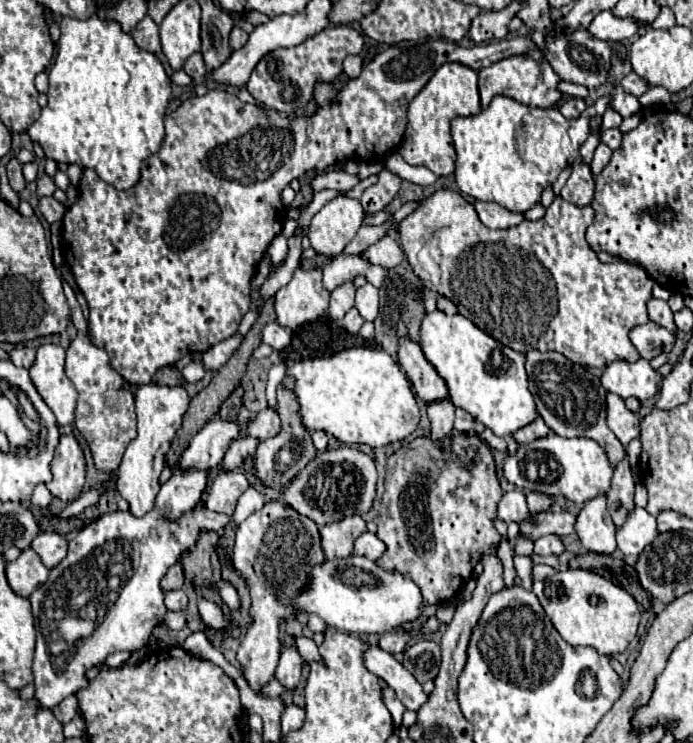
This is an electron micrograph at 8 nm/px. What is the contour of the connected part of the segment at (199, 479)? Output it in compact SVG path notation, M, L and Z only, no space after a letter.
M178 467L172 477L160 487L156 507L168 517L178 519L182 513L194 509L208 483L208 469Z

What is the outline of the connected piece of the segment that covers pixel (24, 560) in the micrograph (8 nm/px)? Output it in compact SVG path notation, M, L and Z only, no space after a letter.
M34 549L22 551L22 555L8 563L6 577L12 587L12 591L20 597L30 597L30 593L38 587L42 587L48 579L48 569L40 561L38 553Z

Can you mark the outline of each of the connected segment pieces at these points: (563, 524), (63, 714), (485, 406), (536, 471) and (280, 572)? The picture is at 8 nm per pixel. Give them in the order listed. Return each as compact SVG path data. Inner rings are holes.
M562 511L562 513L536 513L530 519L520 523L520 531L528 537L528 539L538 539L542 535L572 535L574 533L574 523L576 523L576 515L572 515L570 511Z
M76 695L66 697L66 699L58 705L58 711L60 711L60 715L56 715L56 717L58 717L58 721L68 723L68 721L76 715L76 709L78 709L78 699L76 699Z
M438 309L426 311L420 321L420 347L446 381L454 407L468 411L498 437L508 437L538 417L534 399L528 391L524 355L498 343L460 313L446 315Z
M554 431L542 439L534 439L534 443L520 445L514 455L506 455L502 471L508 483L524 491L540 491L552 497L562 495L574 503L586 503L596 495L604 495L612 479L612 467L598 443L586 437L566 439Z
M280 501L266 503L260 511L252 513L246 521L242 521L236 529L236 543L232 551L232 563L236 571L246 579L252 609L250 615L254 619L252 627L240 641L236 659L242 667L242 675L248 681L250 689L264 697L266 683L274 679L274 671L278 667L280 657L280 639L278 639L278 623L282 619L294 617L294 595L306 585L306 575L316 563L324 561L324 553L320 547L320 533L314 521L296 513L290 505Z

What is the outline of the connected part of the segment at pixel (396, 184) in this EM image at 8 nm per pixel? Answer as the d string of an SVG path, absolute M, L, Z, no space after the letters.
M384 169L380 173L380 181L372 187L368 187L362 197L360 197L360 203L364 207L366 213L378 213L382 211L386 205L390 205L390 201L394 199L394 195L398 193L400 189L400 183L402 179L396 177L394 173L390 173L388 169Z

